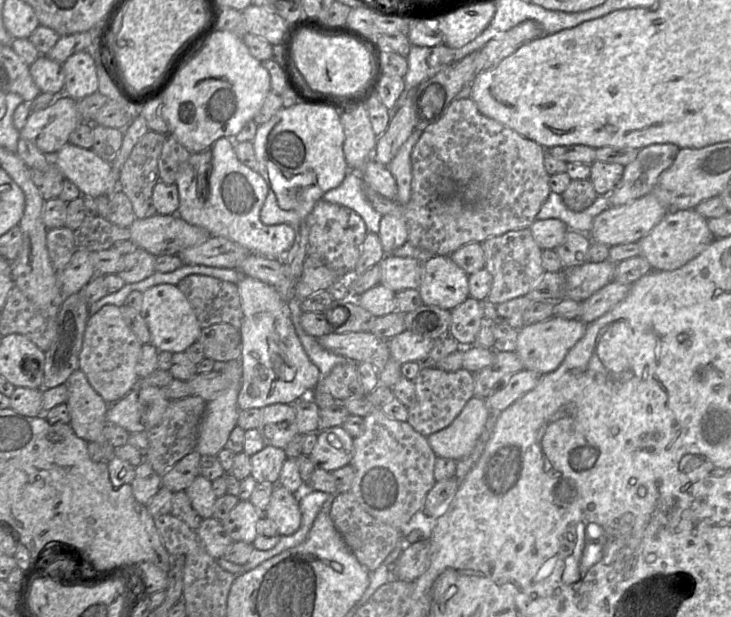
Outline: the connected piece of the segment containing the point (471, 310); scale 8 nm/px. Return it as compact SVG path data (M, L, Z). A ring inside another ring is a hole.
M468 297L451 310L449 335L462 347L475 344L480 324L484 318L483 301Z

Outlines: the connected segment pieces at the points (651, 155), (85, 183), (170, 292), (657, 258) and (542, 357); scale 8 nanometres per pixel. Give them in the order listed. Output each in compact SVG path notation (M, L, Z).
M656 143L640 149L636 158L624 167L621 179L609 193L611 206L624 205L649 194L679 150L673 143Z
M68 142L51 159L64 177L78 187L82 196L96 198L111 195L118 189L111 163L100 158L91 149Z
M159 284L145 290L140 313L149 328L150 344L159 352L184 352L200 337L202 328L190 303L177 285Z
M694 209L669 211L641 240L641 254L653 271L673 271L698 256L715 239L708 228L707 219Z
M554 317L523 326L518 331L515 352L521 359L524 368L540 375L556 370L565 359L569 350L584 336L588 324L581 319Z

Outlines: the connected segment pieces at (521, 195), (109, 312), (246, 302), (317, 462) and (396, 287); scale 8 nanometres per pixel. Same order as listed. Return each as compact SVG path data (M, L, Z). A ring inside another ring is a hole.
M471 98L454 99L449 105L445 114L434 124L429 125L422 133L418 142L413 147L411 153L411 196L406 204L399 204L394 200L389 200L366 185L366 195L373 208L382 216L389 214L401 218L407 227L408 240L413 246L426 250L432 256L449 256L458 248L470 242L482 243L486 239L494 236L502 235L509 231L522 230L529 228L536 220L536 215L541 206L547 200L551 189L549 187L549 177L544 167L544 157L546 149L535 141L520 135L515 130L508 126L489 118L480 113L476 103ZM435 197L440 197L441 201L438 204L433 204L431 201Z
M112 304L104 305L88 318L79 356L79 369L109 405L127 395L139 382L136 365L142 345L126 324L120 307Z
M243 276L236 285L244 314L240 327L243 375L238 395L239 410L277 403L294 404L308 396L323 376L304 351L289 304L274 287L253 277Z
M342 426L331 427L317 434L318 440L308 456L315 468L333 472L351 463L354 439Z
M386 255L379 263L380 284L395 293L418 289L422 277L422 262L411 257Z

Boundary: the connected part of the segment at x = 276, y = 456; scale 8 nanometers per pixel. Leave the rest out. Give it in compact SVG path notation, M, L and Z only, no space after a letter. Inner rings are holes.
M265 446L261 451L251 456L251 476L258 483L278 484L283 464L287 458L283 448Z

